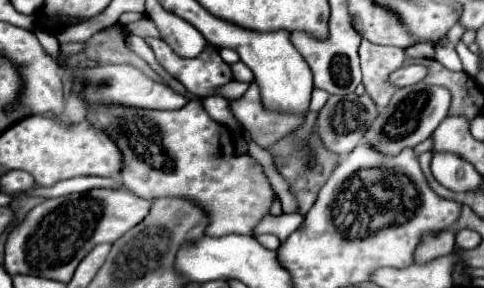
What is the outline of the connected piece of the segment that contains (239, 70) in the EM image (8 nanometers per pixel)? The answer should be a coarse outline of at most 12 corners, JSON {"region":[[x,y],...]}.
{"region":[[243,61],[233,63],[233,77],[251,83],[253,73]]}

